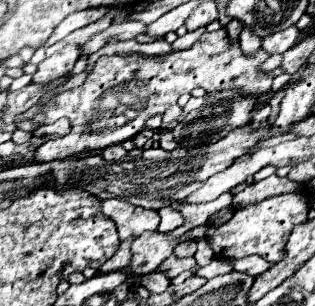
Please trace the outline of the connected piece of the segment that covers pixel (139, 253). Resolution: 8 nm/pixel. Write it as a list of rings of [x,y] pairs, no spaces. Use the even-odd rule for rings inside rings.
[[[160,231],[142,233],[132,243],[130,271],[134,275],[144,275],[156,269],[172,251],[174,251],[174,239],[170,235],[160,233]]]

